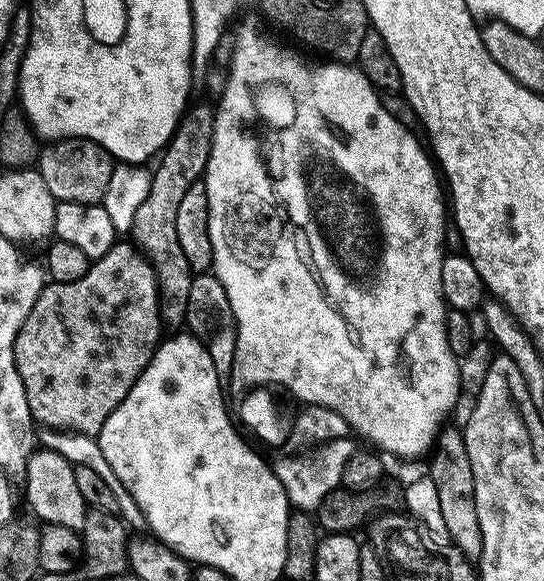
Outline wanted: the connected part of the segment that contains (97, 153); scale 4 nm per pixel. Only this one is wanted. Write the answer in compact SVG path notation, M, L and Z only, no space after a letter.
M59 139L42 146L35 169L43 177L43 185L57 203L87 203L97 205L107 193L107 181L115 166L112 155L90 139Z

